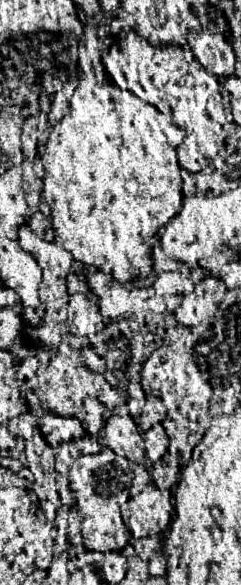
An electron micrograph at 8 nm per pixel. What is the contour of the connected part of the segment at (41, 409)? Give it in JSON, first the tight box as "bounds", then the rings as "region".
{"bounds":[25,391,85,445],"region":[[[27,391],[25,399],[27,399],[31,413],[37,419],[37,427],[47,443],[55,445],[55,443],[63,443],[63,441],[79,441],[81,437],[85,437],[85,429],[77,417],[55,415],[47,405],[41,403],[41,399],[35,393]]]}

